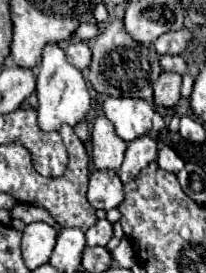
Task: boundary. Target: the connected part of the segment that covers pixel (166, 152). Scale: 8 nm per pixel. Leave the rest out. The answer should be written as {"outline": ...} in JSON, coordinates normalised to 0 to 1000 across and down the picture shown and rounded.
{"outline":[[[786,538],[777,560],[767,560],[767,604],[796,619],[796,626],[825,626],[825,634],[864,634],[874,619],[893,619],[893,590],[854,568],[845,546],[825,538]]]}

